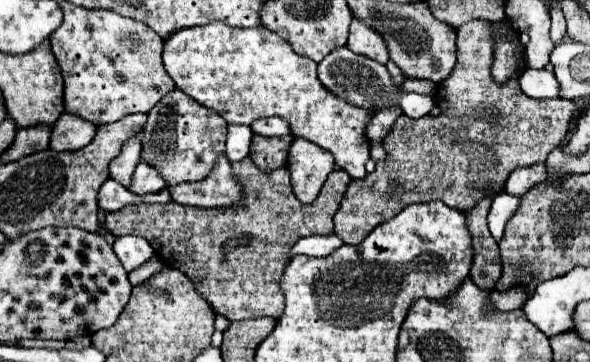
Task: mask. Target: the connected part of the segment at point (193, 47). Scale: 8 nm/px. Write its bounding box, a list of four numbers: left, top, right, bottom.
[162,22,372,180]

